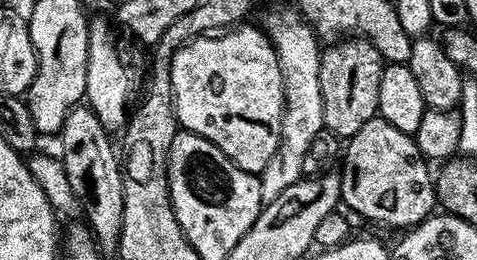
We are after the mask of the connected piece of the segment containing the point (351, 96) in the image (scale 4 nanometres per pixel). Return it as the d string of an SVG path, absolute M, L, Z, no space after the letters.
M361 35L338 40L329 50L321 54L319 67L319 84L322 87L324 128L334 138L348 139L354 137L379 110L379 79L383 68L383 58L377 48Z

